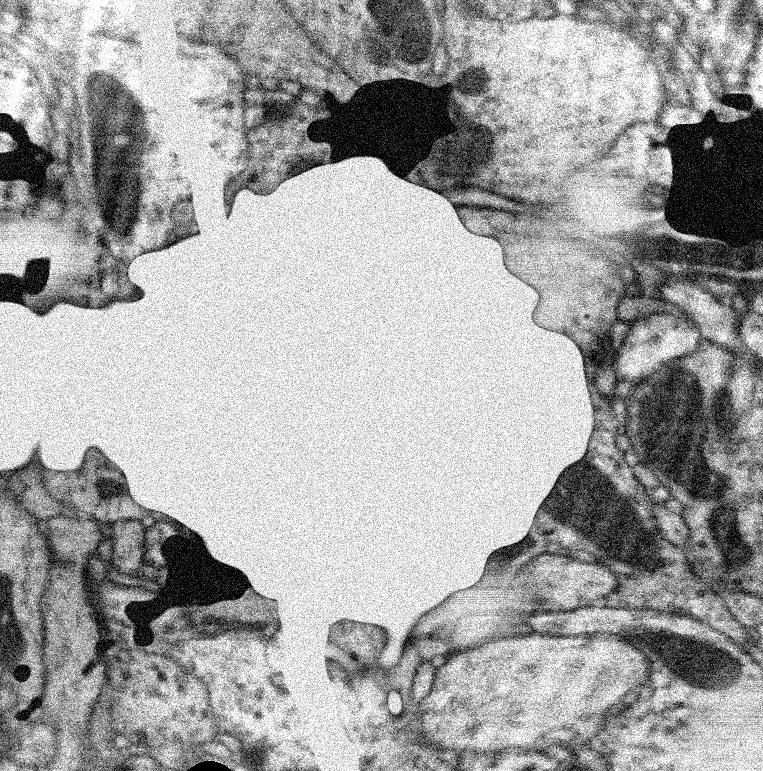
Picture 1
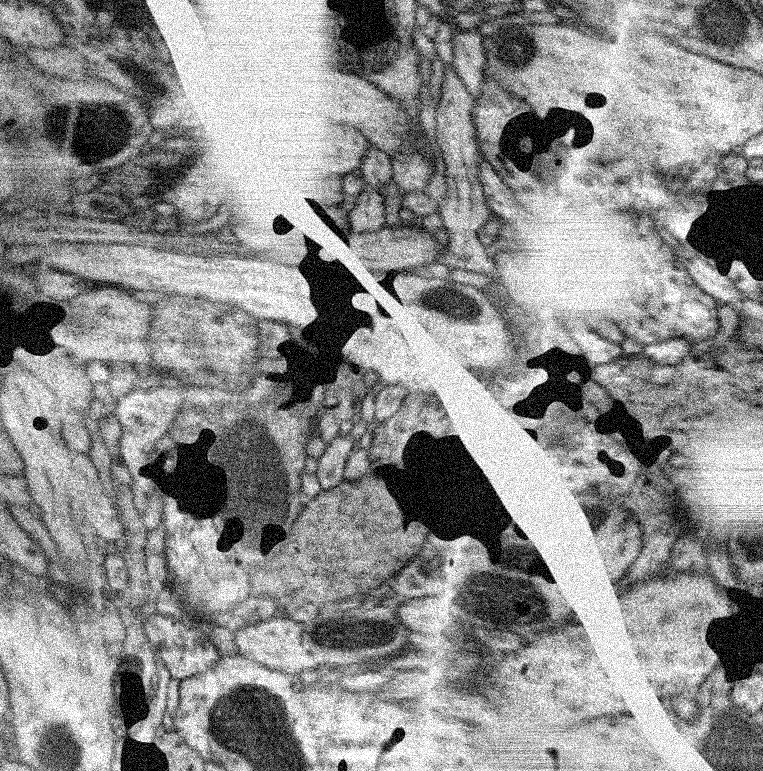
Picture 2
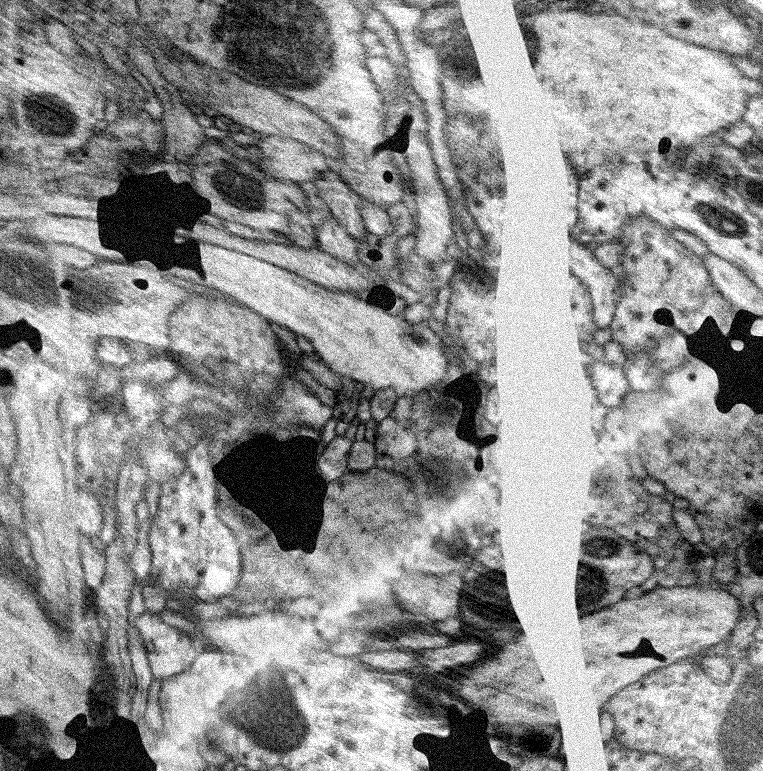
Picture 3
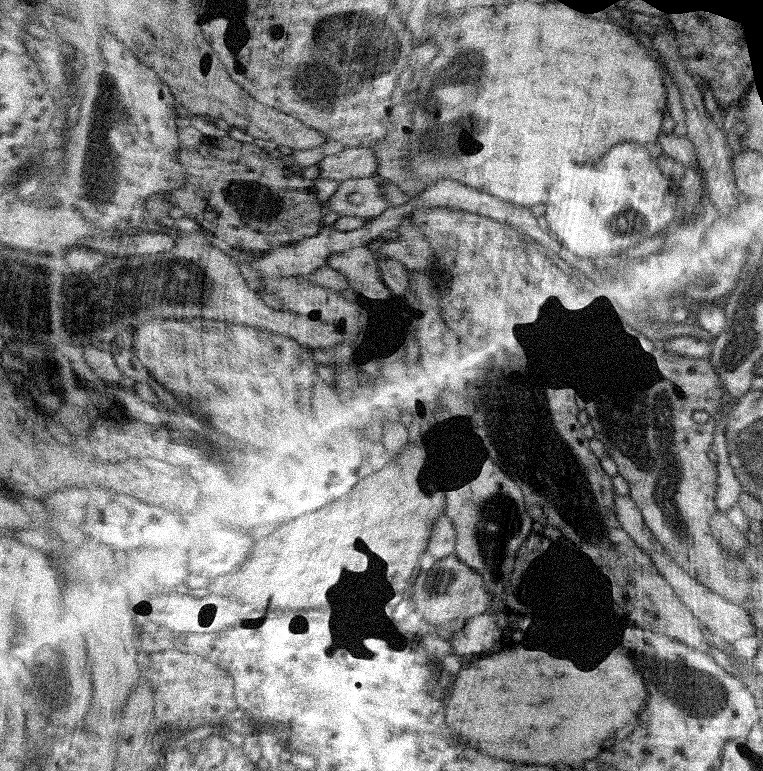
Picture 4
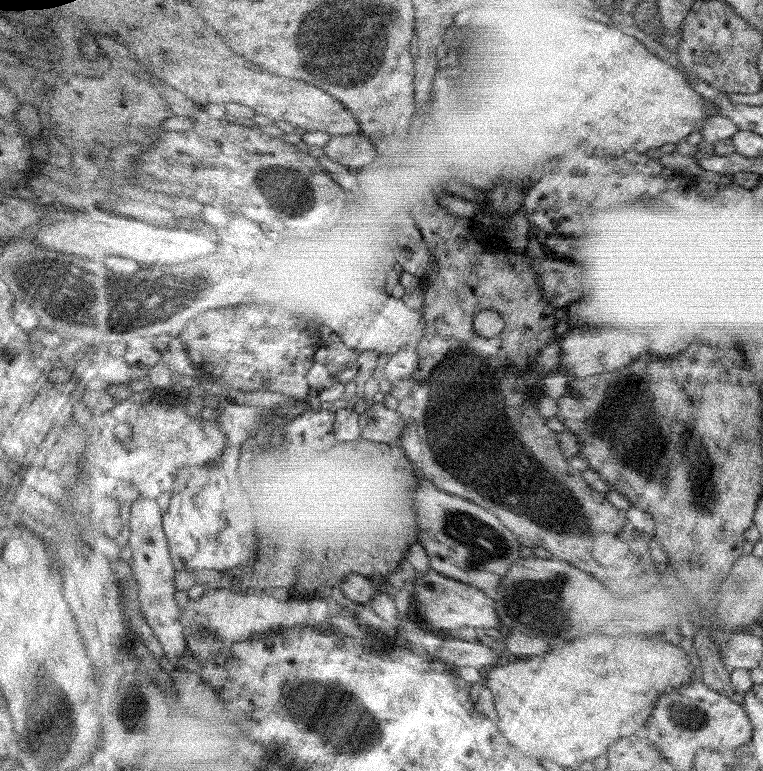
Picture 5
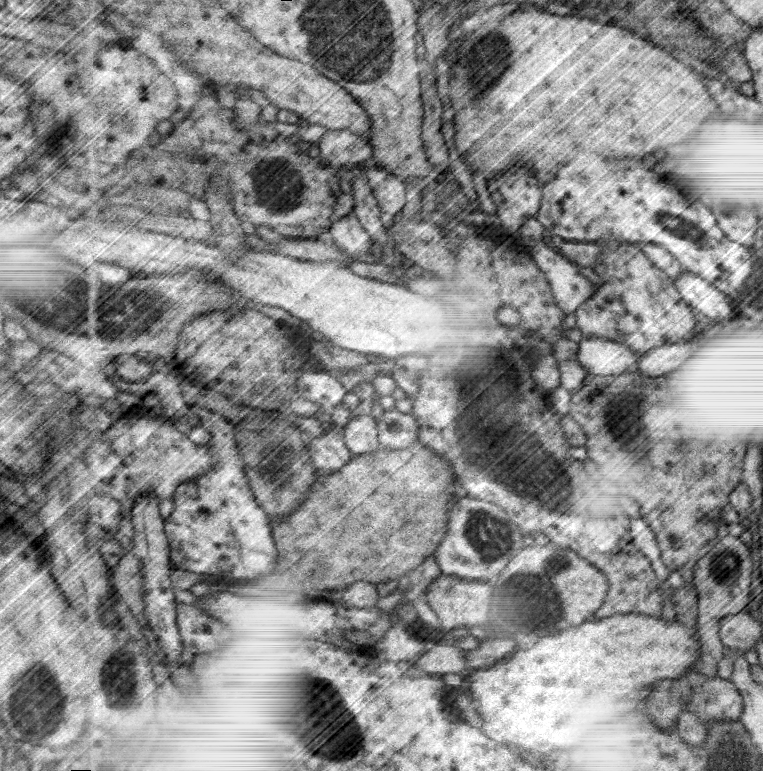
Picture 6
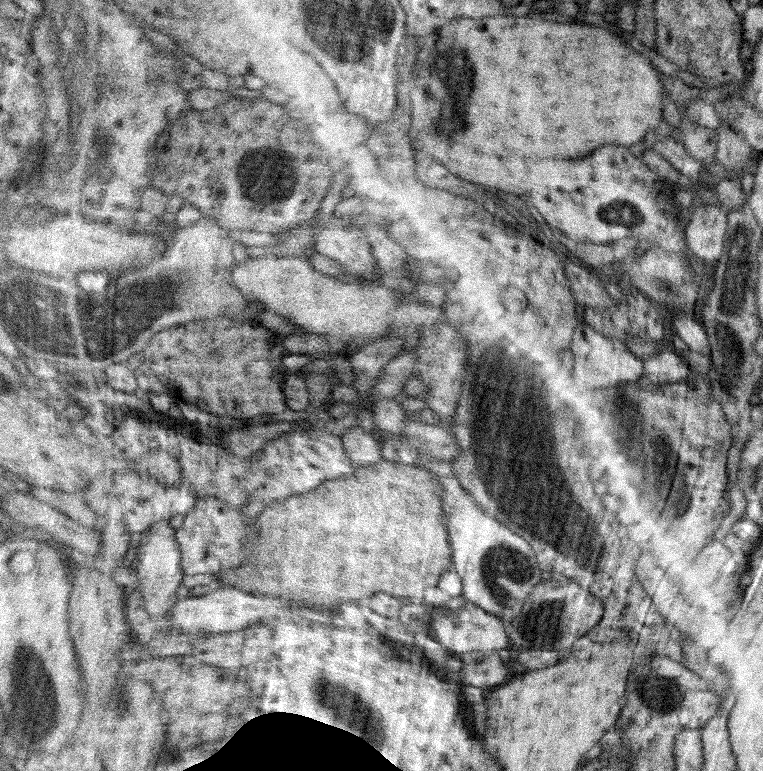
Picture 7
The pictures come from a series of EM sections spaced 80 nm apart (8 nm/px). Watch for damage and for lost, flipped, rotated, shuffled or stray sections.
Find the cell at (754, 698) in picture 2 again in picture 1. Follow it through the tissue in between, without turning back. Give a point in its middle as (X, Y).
(678, 742)

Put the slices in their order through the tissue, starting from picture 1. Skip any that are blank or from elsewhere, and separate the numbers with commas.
1, 4, 7, 5, 6, 3, 2

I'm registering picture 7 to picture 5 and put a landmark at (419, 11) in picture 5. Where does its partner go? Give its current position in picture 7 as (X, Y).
(405, 16)

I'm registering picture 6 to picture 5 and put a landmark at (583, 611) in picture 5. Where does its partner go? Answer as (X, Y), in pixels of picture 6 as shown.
(571, 600)

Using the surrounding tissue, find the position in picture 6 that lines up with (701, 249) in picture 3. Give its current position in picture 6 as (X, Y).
(666, 261)

